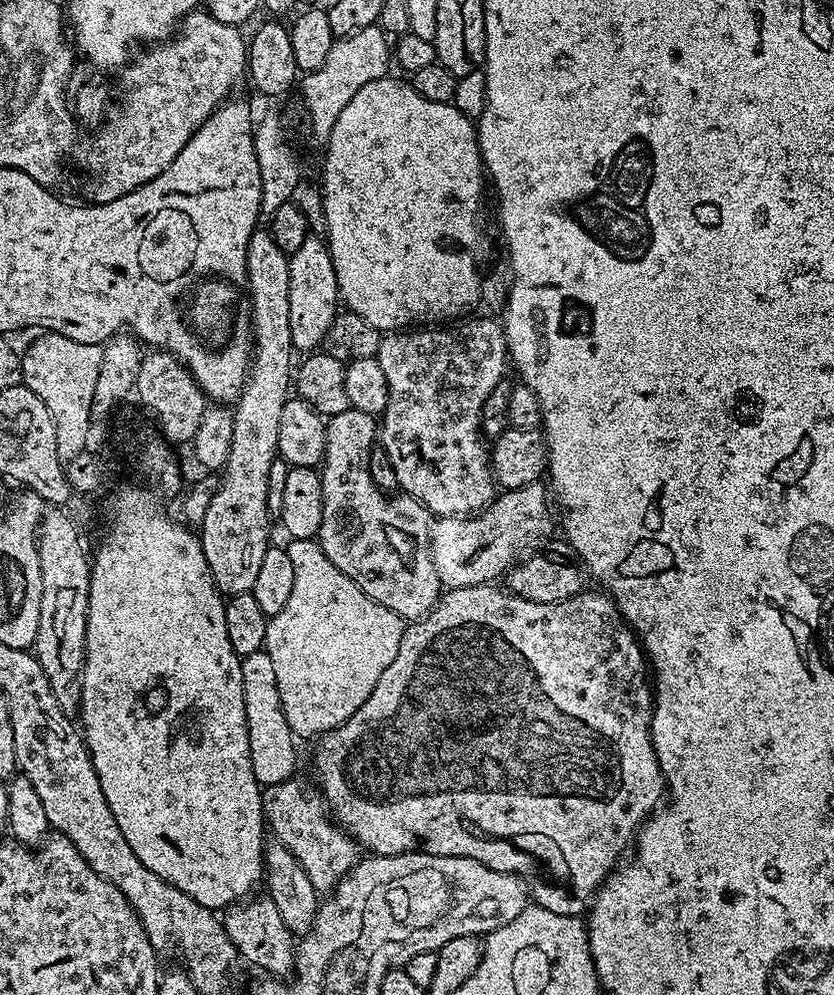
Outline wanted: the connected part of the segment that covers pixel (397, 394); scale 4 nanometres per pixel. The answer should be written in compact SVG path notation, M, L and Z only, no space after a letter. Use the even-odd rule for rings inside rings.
M464 318L459 322L449 323L447 326L424 326L419 330L397 330L381 335L380 345L375 358L378 366L382 366L382 372L386 374L386 380L390 385L390 407L382 417L382 427L378 432L379 443L386 450L390 462L394 466L394 474L398 474L400 483L399 491L405 496L412 496L433 517L441 516L470 516L487 508L498 495L498 485L494 475L494 469L490 463L490 448L485 437L481 433L481 416L483 403L491 396L494 386L505 379L504 364L509 363L508 340L504 336L501 321L496 318Z

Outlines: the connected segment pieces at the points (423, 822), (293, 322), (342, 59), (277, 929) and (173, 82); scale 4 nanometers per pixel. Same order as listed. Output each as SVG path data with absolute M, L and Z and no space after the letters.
M479 584L478 586L466 586L465 588L449 588L440 597L440 601L425 614L421 620L413 620L407 625L402 634L402 642L398 642L398 654L394 654L394 662L382 670L382 678L374 686L370 698L350 714L342 726L334 730L325 732L323 736L315 741L316 744L316 780L319 791L328 802L328 807L332 814L332 819L353 837L361 849L378 856L393 856L403 852L425 852L435 856L465 856L474 858L482 862L490 870L505 872L511 876L518 876L524 881L531 899L537 905L546 910L551 910L554 914L563 916L580 916L589 911L592 898L609 872L613 871L621 863L624 851L629 851L634 837L640 831L640 825L651 817L657 808L661 807L662 801L666 796L666 785L664 775L660 769L660 759L654 750L652 741L652 701L654 699L654 684L650 679L650 665L648 657L644 655L644 645L640 643L632 627L624 621L624 615L618 610L618 606L613 602L611 596L603 591L585 590L580 595L570 598L566 602L557 604L547 604L546 602L530 602L526 598L517 596L515 592L505 590L503 587L496 588L492 584Z
M310 234L301 248L289 256L290 266L290 338L293 349L300 354L311 354L327 341L341 303L338 278L330 258L327 239Z
M373 26L363 28L349 36L341 36L330 46L326 62L318 70L307 73L299 85L298 92L304 95L304 108L312 119L312 128L320 132L321 137L328 137L338 114L346 110L350 98L366 86L366 82L385 79L389 75L390 40L383 28Z
M260 894L252 899L237 902L223 913L226 934L230 934L230 940L245 961L248 959L254 967L261 968L264 974L271 974L276 978L287 977L296 962L297 941L294 933L288 929L286 922L282 922L282 913L267 894Z
M197 10L191 12L189 16L185 16L180 21L175 32L171 37L163 42L158 42L144 52L140 57L133 59L119 73L120 76L120 109L116 112L112 124L108 124L93 140L88 140L76 152L76 160L82 167L88 171L88 185L85 186L84 192L89 201L94 204L105 204L106 202L114 202L118 198L122 198L127 192L133 192L138 186L142 186L146 182L150 182L154 178L158 178L158 174L162 174L162 170L166 170L166 166L170 166L170 162L174 162L174 158L178 158L178 154L182 154L182 150L186 146L186 142L190 142L190 138L202 126L202 122L206 122L206 118L210 118L210 114L214 114L214 110L219 108L225 100L233 95L232 87L241 79L245 79L248 71L248 40L243 36L241 29L235 24L227 24L226 22L218 22L218 18L214 18L207 10Z

